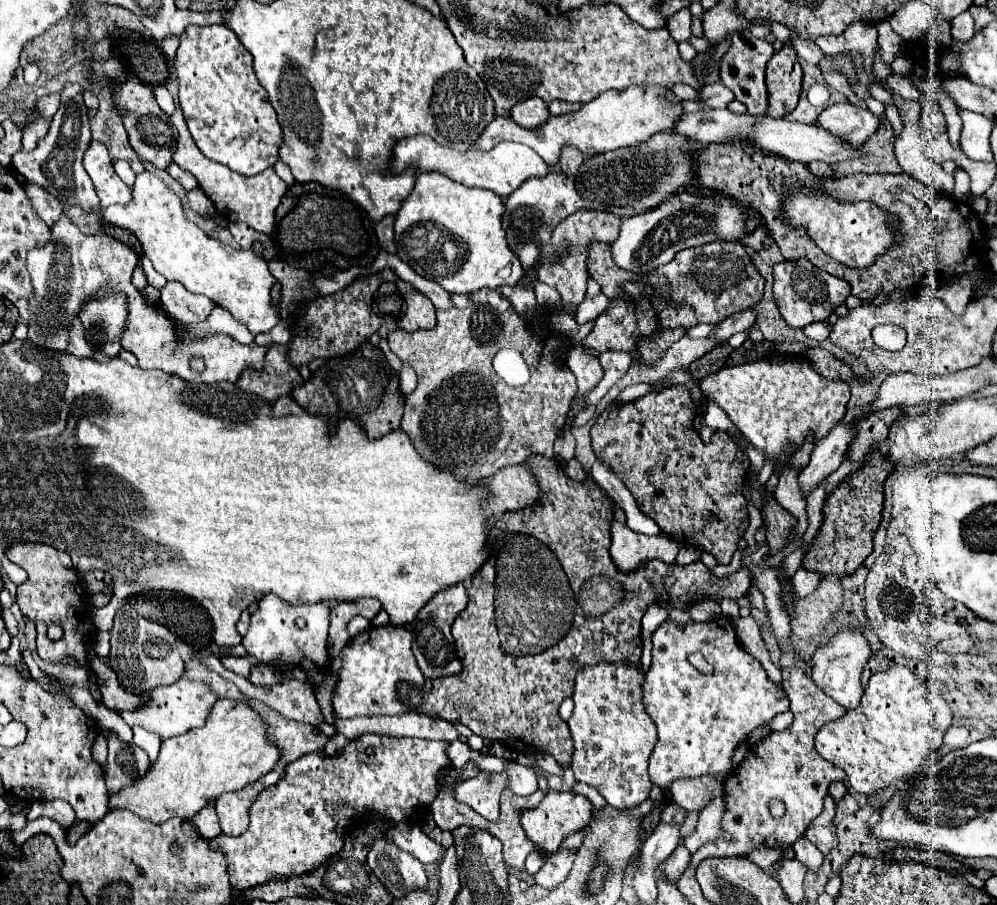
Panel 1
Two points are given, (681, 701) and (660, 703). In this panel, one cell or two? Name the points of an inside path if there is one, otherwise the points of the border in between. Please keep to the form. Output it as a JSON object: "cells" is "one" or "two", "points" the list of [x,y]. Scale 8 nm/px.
{"cells":"one","points":[[670,702]]}

